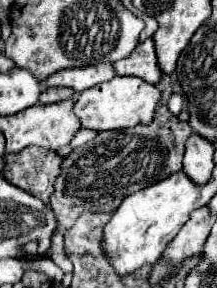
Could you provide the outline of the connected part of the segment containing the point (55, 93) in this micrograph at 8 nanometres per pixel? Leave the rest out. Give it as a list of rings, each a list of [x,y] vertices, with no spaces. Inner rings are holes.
[[[43,88],[39,102],[41,104],[53,104],[53,102],[61,102],[67,98],[73,98],[75,92],[71,88]]]

